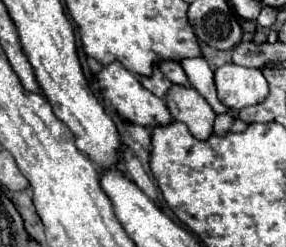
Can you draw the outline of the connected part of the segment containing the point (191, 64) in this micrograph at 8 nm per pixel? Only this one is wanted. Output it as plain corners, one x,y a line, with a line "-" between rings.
195,56
195,58
185,58
179,60
181,68
185,70
191,86
211,104
211,108
215,110
215,114
223,114
223,112
231,112
229,108
225,108
219,98
217,98
217,90
213,84
213,72
209,68
209,64
205,62
203,56

